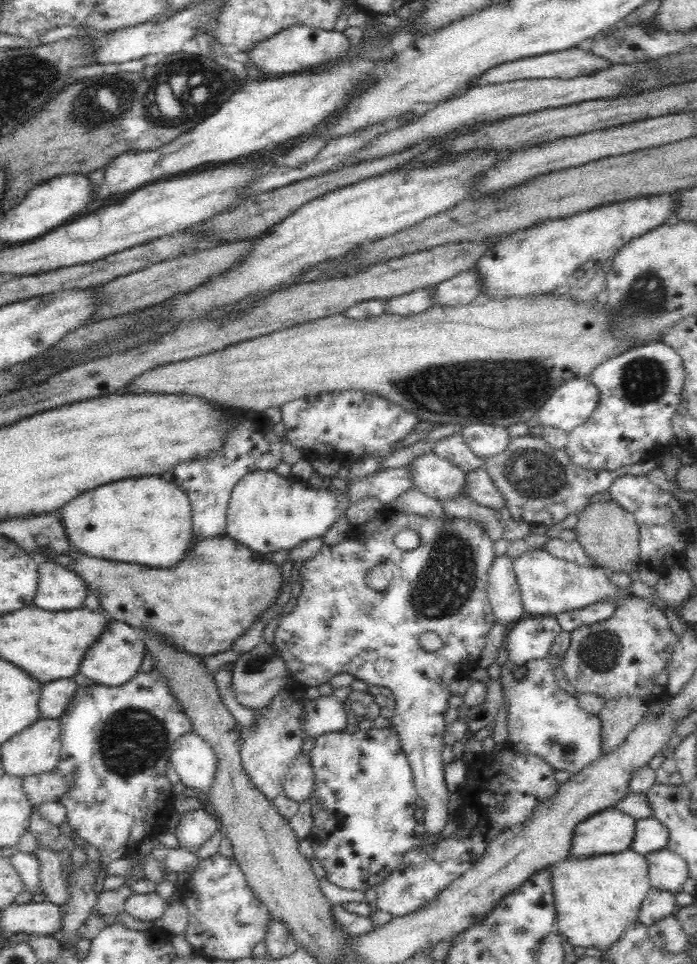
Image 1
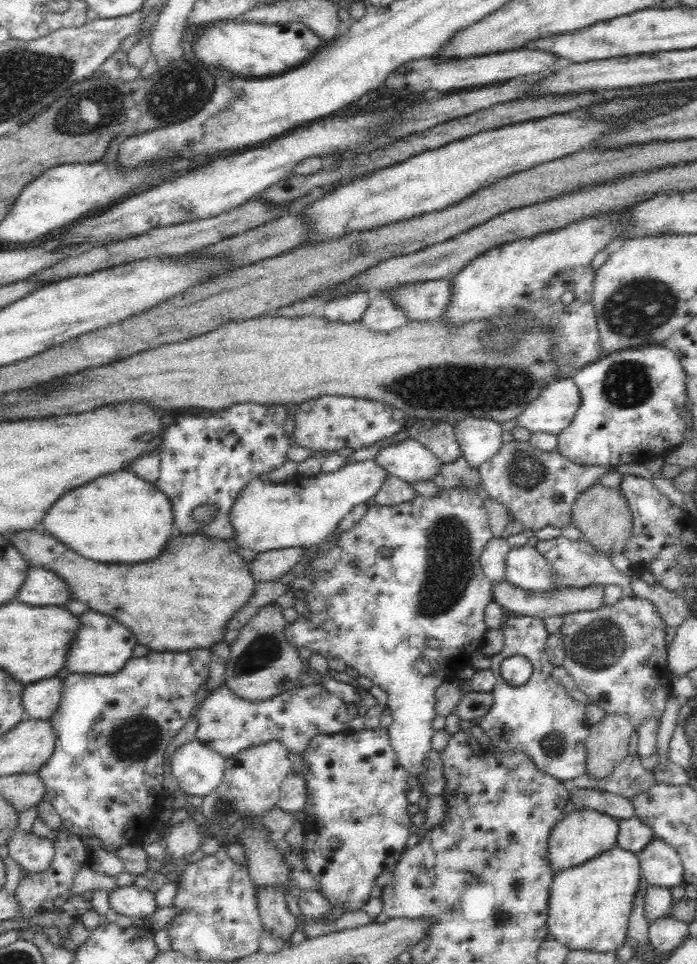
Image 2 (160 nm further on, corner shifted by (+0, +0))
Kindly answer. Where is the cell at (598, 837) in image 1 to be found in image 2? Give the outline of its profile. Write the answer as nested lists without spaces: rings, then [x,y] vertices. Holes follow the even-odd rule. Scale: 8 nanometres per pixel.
[[[576,808],[564,813],[552,826],[548,840],[548,863],[552,871],[558,872],[563,868],[570,868],[584,864],[587,860],[598,856],[600,853],[611,850],[617,844],[618,819],[590,809]]]

